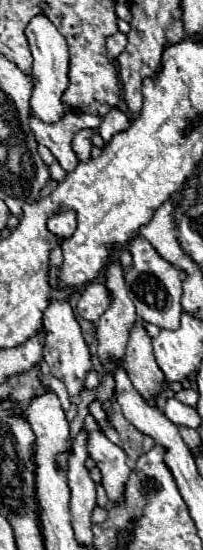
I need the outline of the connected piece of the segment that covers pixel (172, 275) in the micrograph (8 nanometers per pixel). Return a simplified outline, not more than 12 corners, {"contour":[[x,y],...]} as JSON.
{"contour":[[143,237],[125,271],[137,315],[177,329],[185,273]]}

